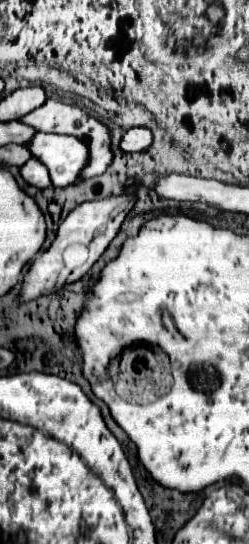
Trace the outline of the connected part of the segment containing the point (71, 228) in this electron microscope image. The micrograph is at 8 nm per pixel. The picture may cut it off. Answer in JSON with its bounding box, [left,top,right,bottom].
[19,194,137,302]

